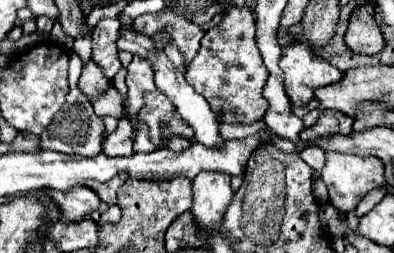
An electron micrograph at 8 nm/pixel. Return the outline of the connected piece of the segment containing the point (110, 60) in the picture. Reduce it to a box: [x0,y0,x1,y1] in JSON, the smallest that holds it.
[92,19,122,79]

